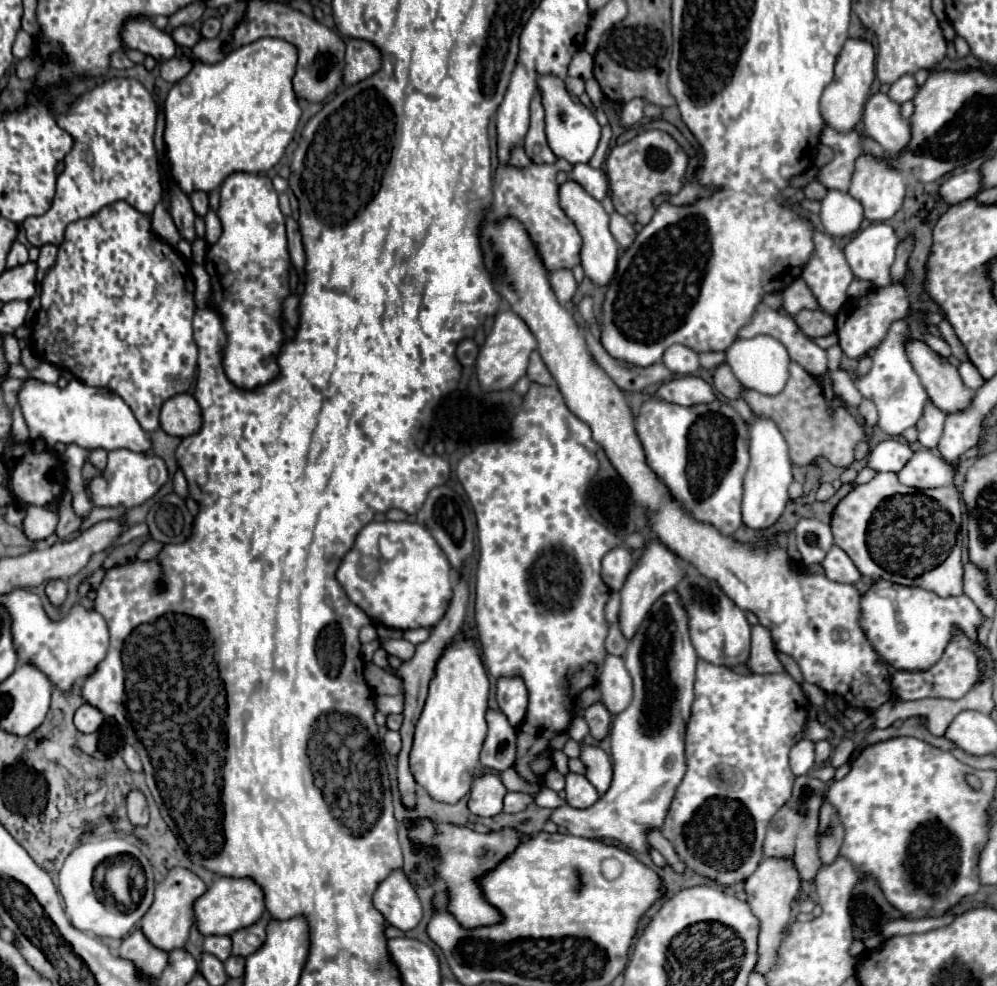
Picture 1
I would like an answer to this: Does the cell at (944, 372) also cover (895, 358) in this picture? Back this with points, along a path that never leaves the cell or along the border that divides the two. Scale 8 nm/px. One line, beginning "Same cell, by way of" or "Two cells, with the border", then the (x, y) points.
Two cells, with the border (912, 339), (910, 342), (907, 342), (906, 353), (915, 372), (921, 379), (921, 384), (927, 391), (930, 401)

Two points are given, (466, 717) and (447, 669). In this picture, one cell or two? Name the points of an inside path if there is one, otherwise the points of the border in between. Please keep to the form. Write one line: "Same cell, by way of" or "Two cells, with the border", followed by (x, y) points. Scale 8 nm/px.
Same cell, by way of (465, 717), (447, 699)

